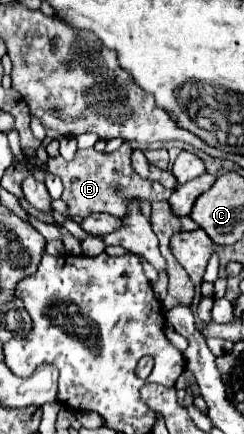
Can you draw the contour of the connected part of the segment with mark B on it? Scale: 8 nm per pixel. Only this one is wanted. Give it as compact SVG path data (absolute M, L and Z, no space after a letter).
M123 143L117 151L105 155L105 153L97 153L95 149L79 149L77 155L71 161L65 161L61 155L59 157L49 157L47 161L47 169L61 177L63 181L63 195L61 199L67 205L67 213L73 219L83 219L91 213L109 213L113 217L123 217L125 215L125 207L131 199L143 201L149 199L153 201L167 201L171 197L171 189L165 189L161 183L157 181L147 181L141 179L133 167L131 167L131 147L127 143Z

